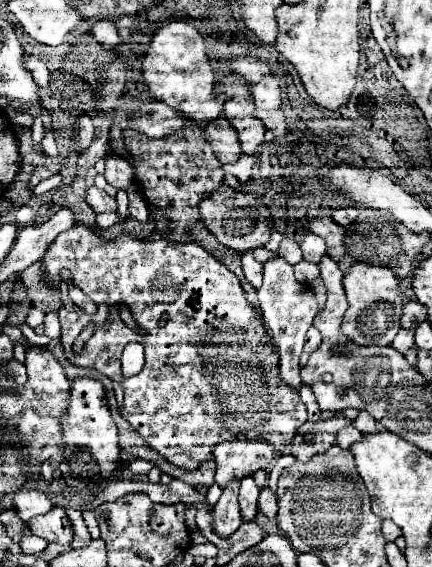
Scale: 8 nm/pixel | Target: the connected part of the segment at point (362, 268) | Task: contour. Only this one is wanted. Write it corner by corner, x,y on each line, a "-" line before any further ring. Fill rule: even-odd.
363,262
353,264
343,278
343,288
347,294
349,308
343,318
341,332
361,346
371,346
371,344
389,346
401,328
399,320
403,314
403,304
405,304
405,296
399,288
399,282
401,280
391,268
363,264

